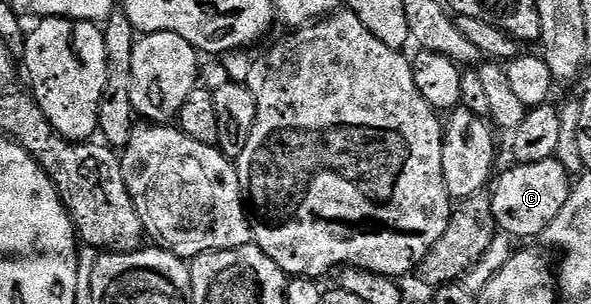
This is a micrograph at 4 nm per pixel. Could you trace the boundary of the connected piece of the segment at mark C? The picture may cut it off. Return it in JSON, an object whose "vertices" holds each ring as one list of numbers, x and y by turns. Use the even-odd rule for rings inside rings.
{"vertices":[[558,158,537,161,536,163,519,163,512,171,496,178,493,183,495,192,491,195,490,218,507,235,516,240,531,241,534,235,550,228,571,197,573,175]]}

